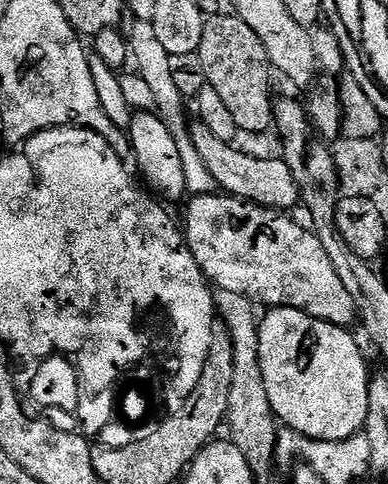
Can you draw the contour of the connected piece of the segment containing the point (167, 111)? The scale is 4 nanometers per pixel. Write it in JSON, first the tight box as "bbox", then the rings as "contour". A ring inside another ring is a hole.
{"bbox":[127,20,217,195],"contour":[[[136,20],[134,27],[127,34],[127,40],[129,42],[132,68],[151,87],[151,92],[155,94],[155,112],[157,116],[165,121],[171,135],[174,136],[180,158],[183,161],[184,178],[188,192],[193,195],[212,194],[217,189],[217,184],[215,179],[211,177],[211,171],[207,171],[207,166],[203,163],[199,151],[195,151],[195,143],[189,134],[191,121],[185,118],[187,98],[181,94],[179,87],[175,87],[175,78],[171,75],[171,57],[163,47],[163,43],[159,43],[159,38],[155,36],[153,22]]]}

